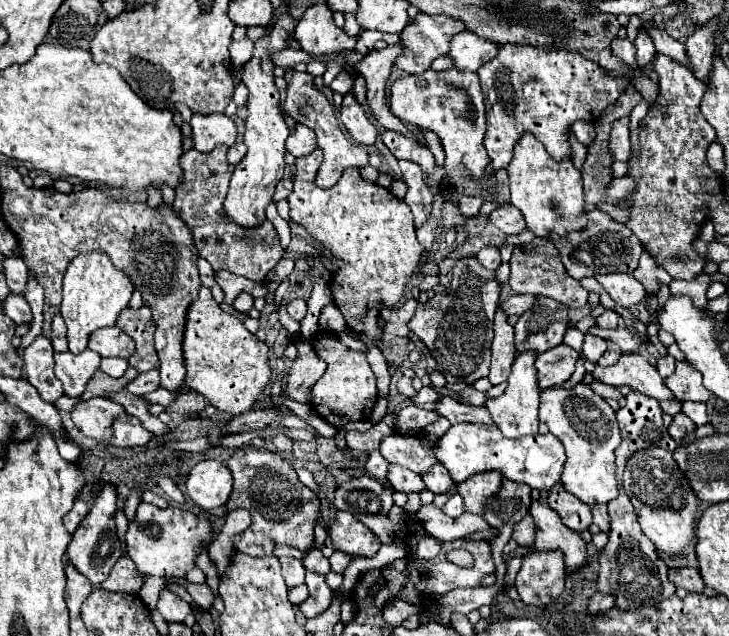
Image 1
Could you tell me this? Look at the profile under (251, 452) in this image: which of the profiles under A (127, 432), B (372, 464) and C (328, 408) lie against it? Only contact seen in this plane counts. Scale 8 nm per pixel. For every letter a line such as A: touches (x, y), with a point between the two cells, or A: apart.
A: apart
B: apart
C: apart

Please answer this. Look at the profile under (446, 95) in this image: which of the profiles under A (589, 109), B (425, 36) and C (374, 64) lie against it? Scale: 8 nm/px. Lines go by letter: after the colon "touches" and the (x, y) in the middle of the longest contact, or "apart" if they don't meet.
A: touches (486, 124)
B: touches (420, 73)
C: touches (396, 116)

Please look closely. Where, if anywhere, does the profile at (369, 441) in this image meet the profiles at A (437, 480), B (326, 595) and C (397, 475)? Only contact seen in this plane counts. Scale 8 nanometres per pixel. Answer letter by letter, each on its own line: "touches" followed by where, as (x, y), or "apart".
A: apart
B: apart
C: apart

